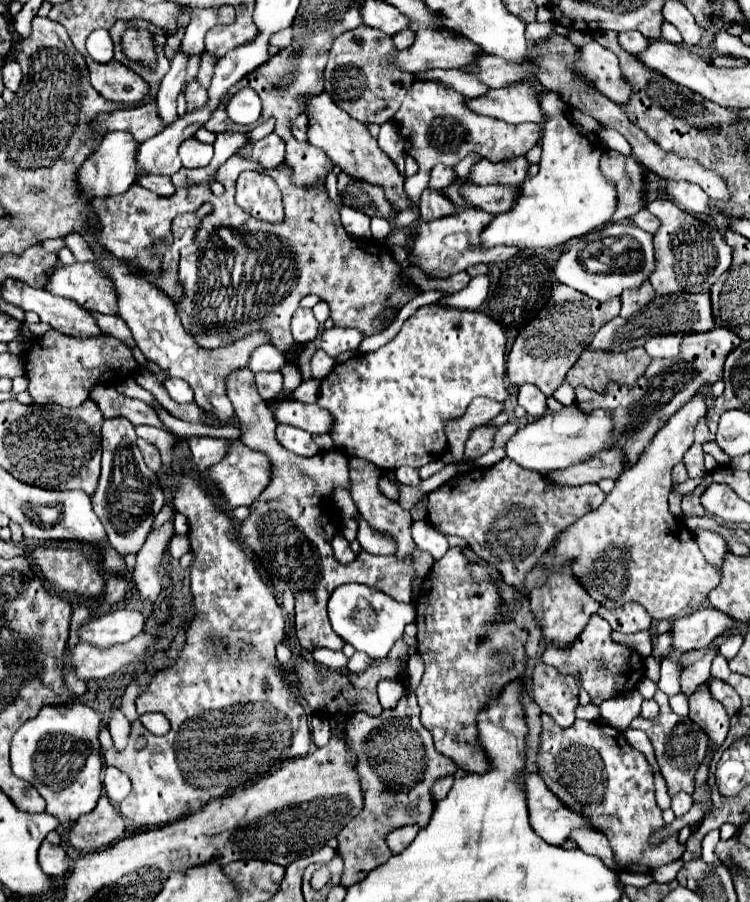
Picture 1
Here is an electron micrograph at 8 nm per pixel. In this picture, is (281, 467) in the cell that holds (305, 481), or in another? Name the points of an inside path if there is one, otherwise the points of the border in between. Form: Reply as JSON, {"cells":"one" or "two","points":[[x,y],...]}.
{"cells":"one","points":[[293,473]]}

